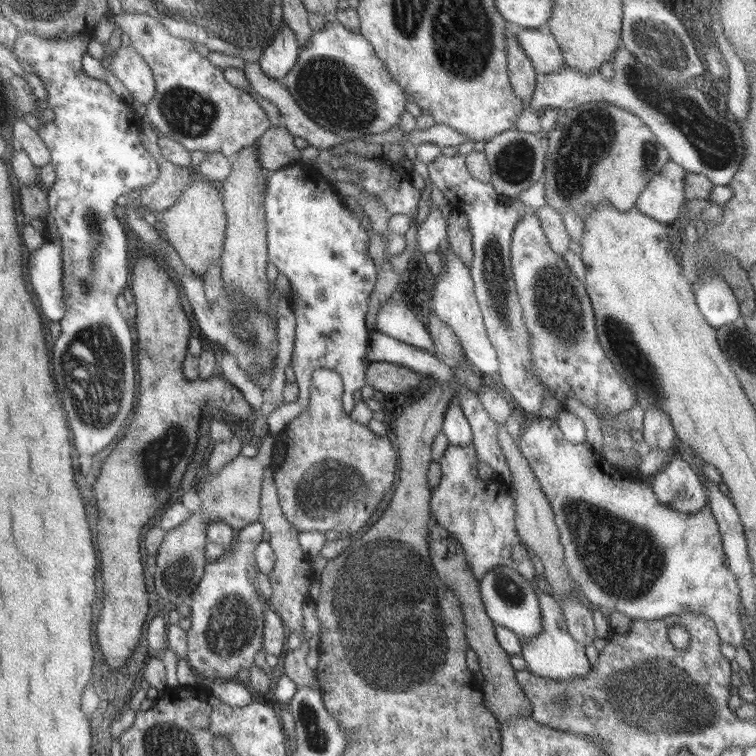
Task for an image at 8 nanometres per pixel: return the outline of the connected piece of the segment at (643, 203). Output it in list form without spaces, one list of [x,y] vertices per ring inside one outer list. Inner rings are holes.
[[[673,160],[667,162],[641,193],[637,209],[658,222],[678,224],[688,201],[685,198],[686,173],[685,167]]]

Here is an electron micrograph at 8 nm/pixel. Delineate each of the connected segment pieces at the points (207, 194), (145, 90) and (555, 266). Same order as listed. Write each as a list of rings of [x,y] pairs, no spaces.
[[[195,171],[193,182],[182,191],[174,206],[162,211],[158,217],[157,229],[179,254],[181,266],[191,270],[203,279],[213,262],[219,262],[224,249],[226,230],[225,206],[222,206],[222,193],[216,182],[205,180]]]
[[[131,45],[112,53],[111,72],[123,82],[135,103],[148,105],[157,92],[156,77],[149,63]]]
[[[524,213],[513,230],[513,274],[518,286],[519,298],[525,312],[530,338],[530,354],[532,354],[532,374],[540,378],[540,382],[550,392],[562,398],[568,391],[574,391],[576,398],[584,406],[606,408],[608,416],[624,417],[626,411],[639,404],[636,391],[622,379],[616,364],[606,360],[605,350],[598,344],[596,336],[596,312],[584,282],[580,281],[566,263],[564,257],[549,245],[548,235],[544,231],[541,218],[536,214]]]

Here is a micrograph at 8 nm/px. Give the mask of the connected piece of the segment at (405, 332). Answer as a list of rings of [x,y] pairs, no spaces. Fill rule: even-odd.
[[[392,298],[385,302],[376,317],[380,333],[434,355],[434,339],[420,318],[404,302]]]

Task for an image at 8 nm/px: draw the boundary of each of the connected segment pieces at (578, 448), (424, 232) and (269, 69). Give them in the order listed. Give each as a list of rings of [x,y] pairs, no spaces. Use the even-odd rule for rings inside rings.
[[[537,416],[525,418],[521,434],[518,438],[520,440],[519,449],[533,468],[532,472],[534,472],[538,483],[540,483],[540,487],[542,487],[542,492],[548,497],[550,506],[554,511],[554,520],[556,521],[559,532],[558,538],[564,549],[565,563],[569,568],[570,576],[577,585],[580,592],[579,594],[585,602],[593,608],[608,608],[608,610],[622,612],[622,614],[626,614],[626,616],[632,620],[657,621],[665,617],[672,617],[673,614],[686,613],[688,610],[696,611],[697,613],[704,612],[706,616],[712,619],[716,624],[717,630],[720,632],[721,642],[727,642],[735,647],[742,645],[742,640],[744,640],[744,628],[742,628],[744,606],[741,603],[741,589],[737,585],[737,575],[729,569],[720,527],[717,525],[717,519],[714,518],[713,511],[708,503],[698,514],[684,514],[674,510],[668,505],[658,502],[657,495],[654,494],[649,479],[638,480],[638,476],[635,476],[633,472],[626,468],[613,469],[611,462],[602,456],[598,456],[598,452],[590,445],[587,445],[585,442],[570,442],[569,439],[565,437],[561,427],[558,426],[558,423],[550,418]]]
[[[434,204],[431,208],[430,214],[428,214],[426,220],[417,228],[417,248],[424,252],[437,252],[441,253],[445,248],[445,238],[447,237],[447,220],[444,219],[440,209]]]
[[[282,28],[273,38],[271,45],[259,59],[259,65],[266,76],[274,80],[280,80],[293,69],[299,57],[300,48],[294,31]]]

